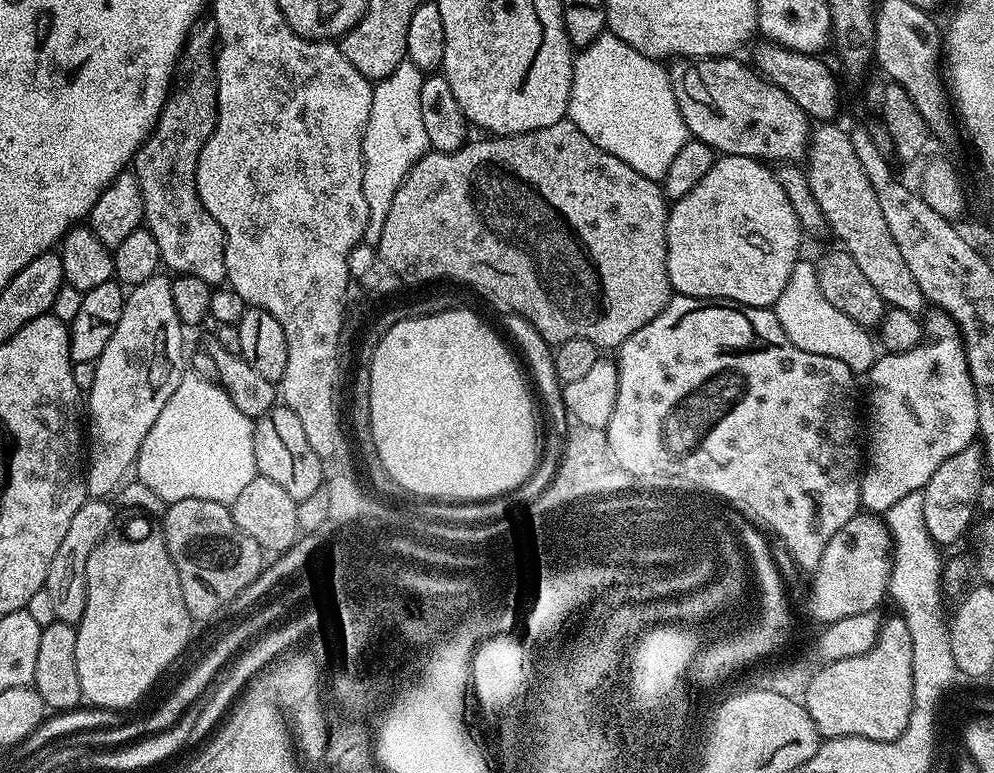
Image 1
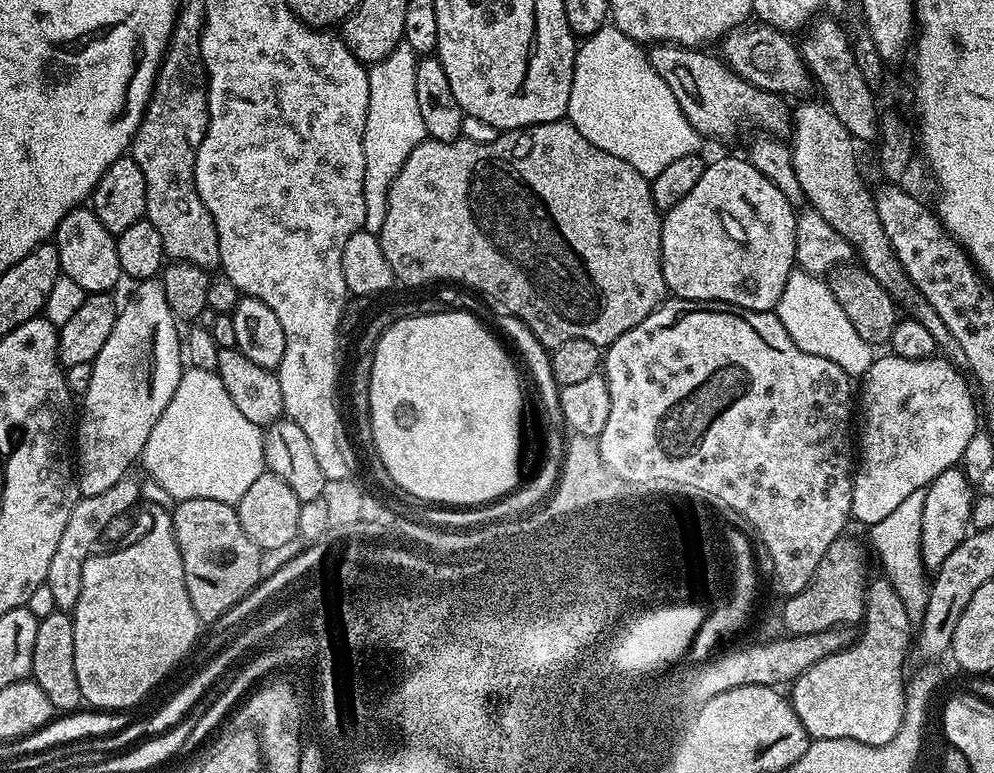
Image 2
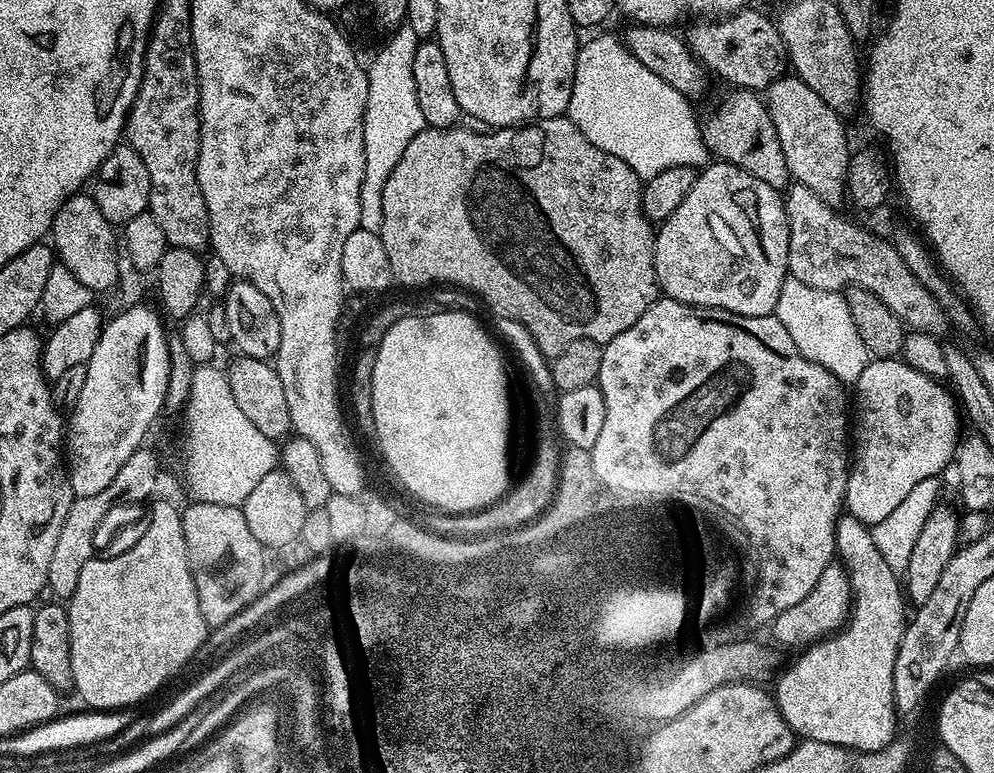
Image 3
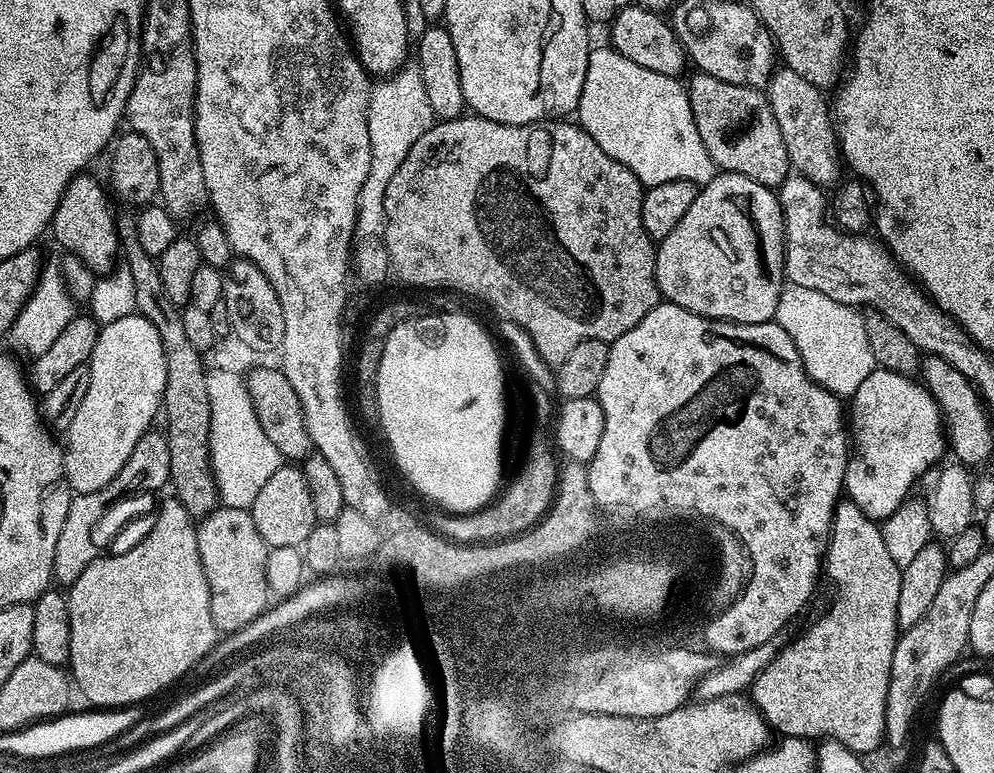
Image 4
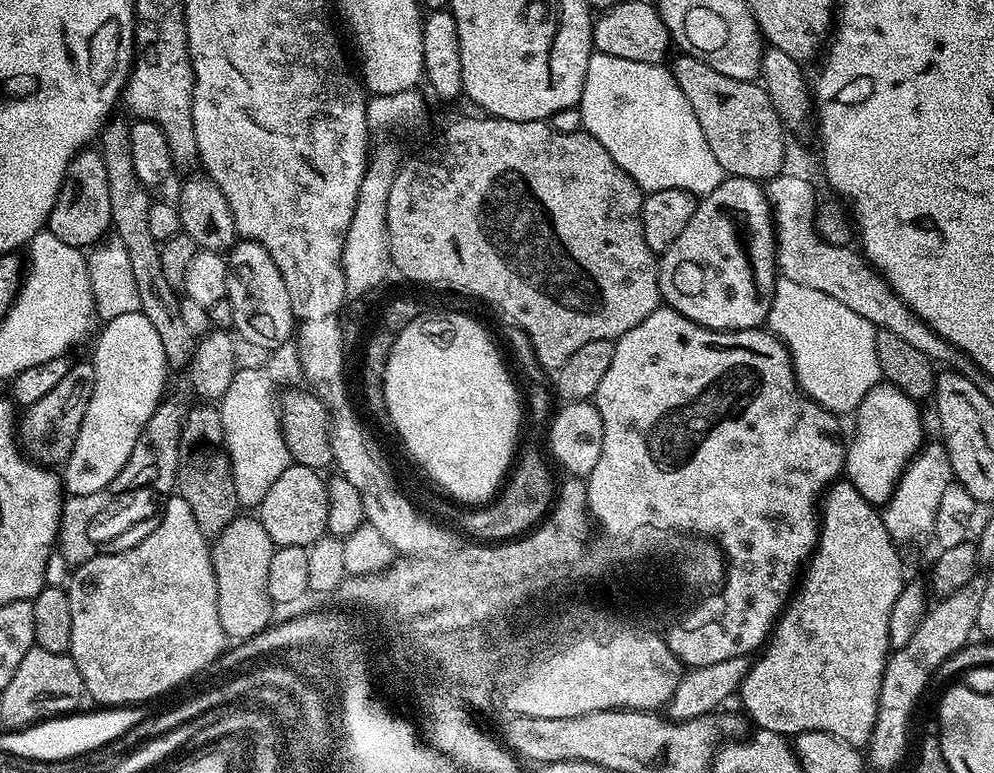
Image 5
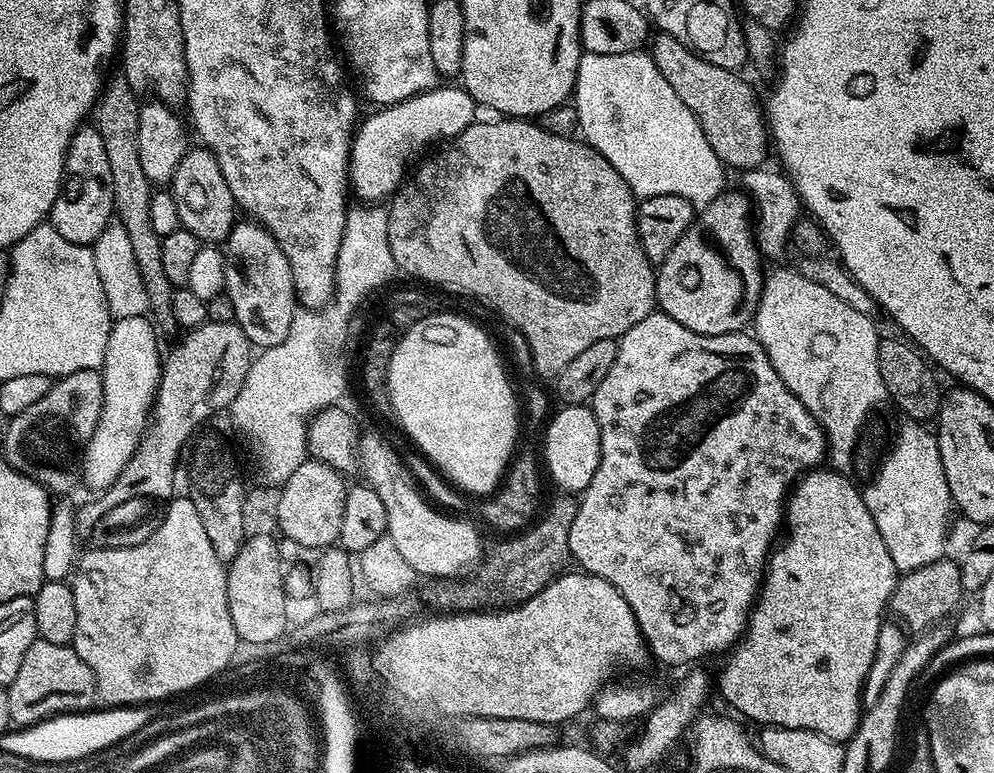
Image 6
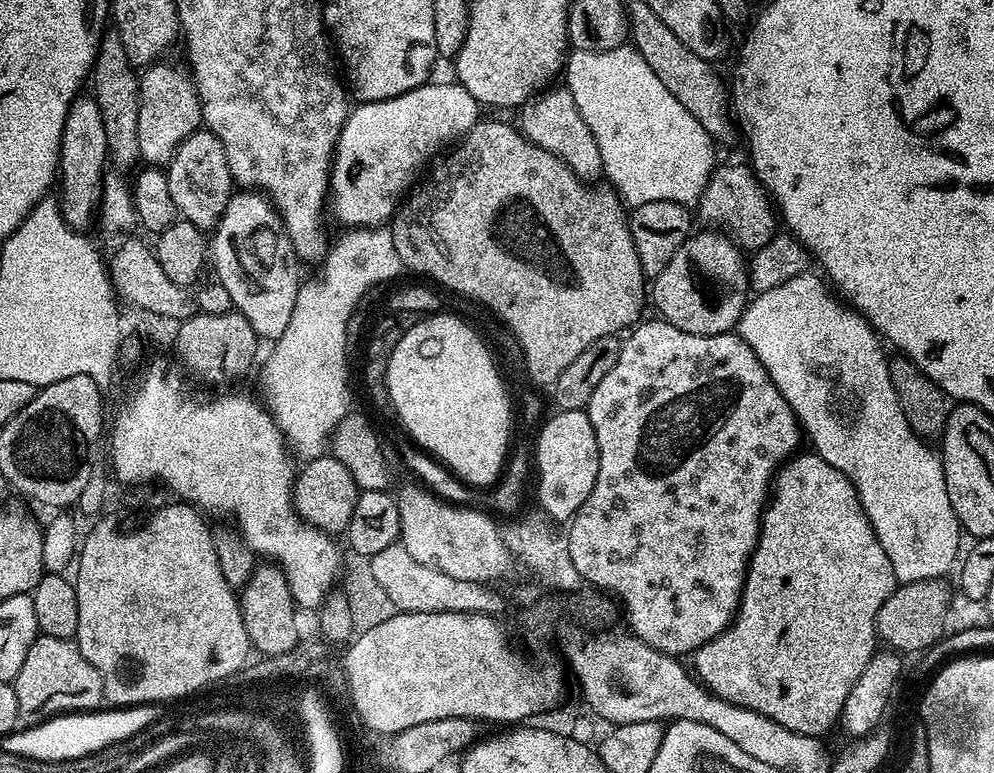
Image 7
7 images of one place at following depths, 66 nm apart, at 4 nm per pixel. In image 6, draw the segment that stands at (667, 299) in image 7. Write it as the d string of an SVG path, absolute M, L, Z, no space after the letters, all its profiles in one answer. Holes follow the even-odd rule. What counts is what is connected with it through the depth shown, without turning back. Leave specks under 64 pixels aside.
M725 190L714 202L699 209L686 234L674 242L674 250L658 265L659 311L674 318L674 322L682 322L694 334L713 336L747 329L760 305L766 272L760 269L762 253L756 247L754 212L748 197L736 192Z

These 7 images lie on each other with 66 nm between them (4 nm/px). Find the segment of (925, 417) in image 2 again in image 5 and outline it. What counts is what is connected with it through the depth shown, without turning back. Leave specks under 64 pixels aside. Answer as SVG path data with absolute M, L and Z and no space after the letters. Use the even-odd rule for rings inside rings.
M881 382L874 385L870 392L862 398L860 405L854 409L856 425L852 428L852 441L849 439L846 444L843 475L852 483L854 490L858 490L862 498L866 498L866 502L877 506L887 504L895 489L896 481L903 474L909 460L920 451L925 443L924 424L920 421L920 408L921 405L906 394L902 394L900 388L887 382Z

